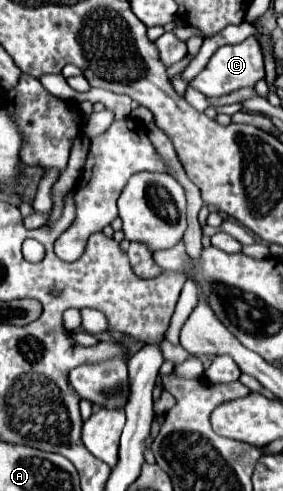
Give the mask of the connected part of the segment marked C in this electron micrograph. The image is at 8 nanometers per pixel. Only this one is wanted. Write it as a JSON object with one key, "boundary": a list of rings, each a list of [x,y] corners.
{"boundary":[[[253,36],[244,39],[236,45],[224,45],[220,47],[208,65],[190,81],[194,89],[200,93],[206,93],[208,97],[222,97],[226,93],[232,93],[242,87],[254,87],[255,84],[265,78],[264,59],[260,46]]]}

